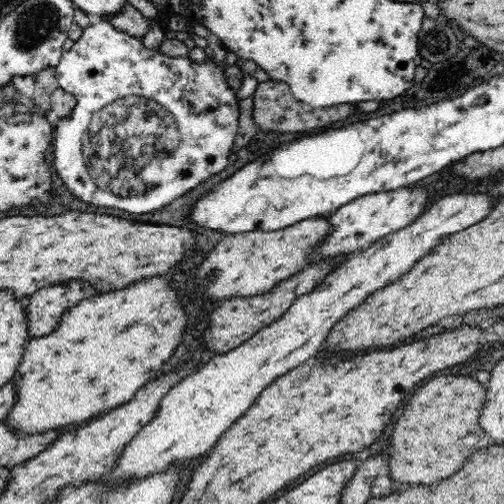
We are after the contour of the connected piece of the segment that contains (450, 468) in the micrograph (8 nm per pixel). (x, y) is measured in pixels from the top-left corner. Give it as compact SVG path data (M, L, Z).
M440 376L418 388L410 396L392 432L392 446L388 449L388 453L391 454L388 464L390 477L403 487L409 487L431 485L456 474L465 466L470 456L492 444L492 440L479 423L486 398L488 398L487 388L474 378L466 376Z

